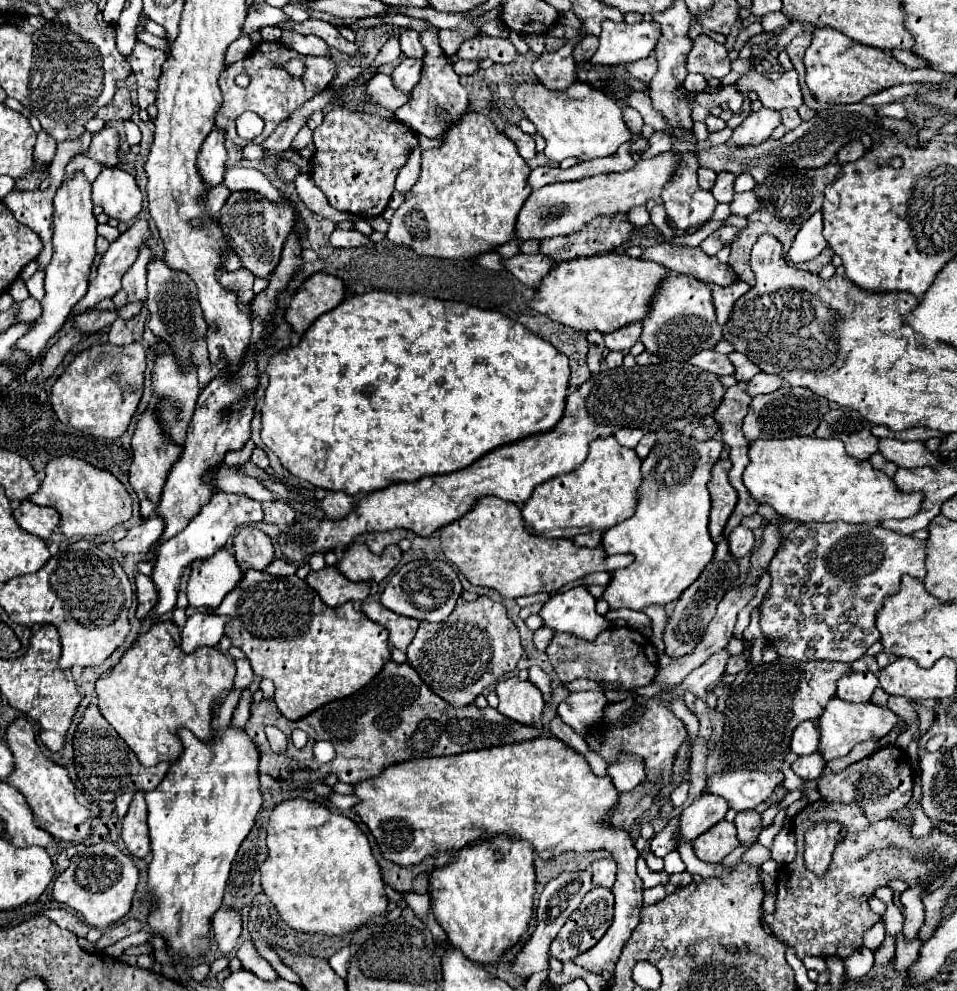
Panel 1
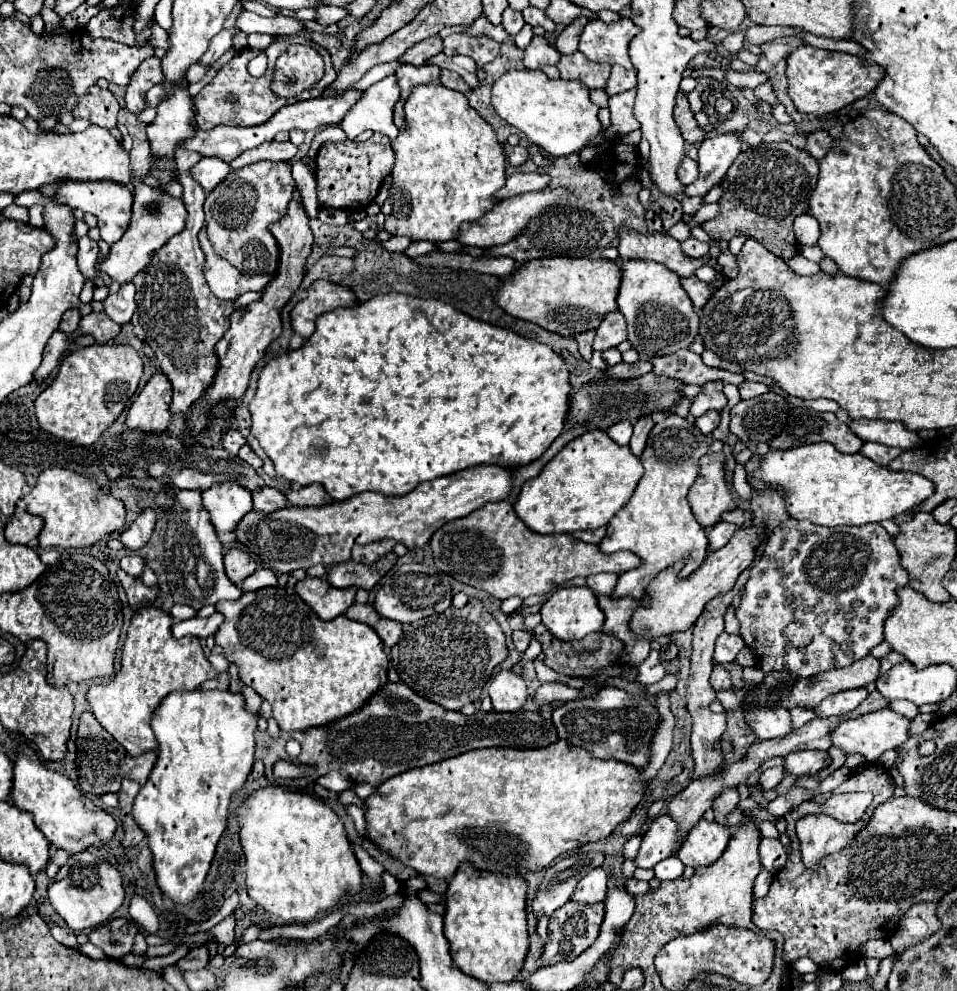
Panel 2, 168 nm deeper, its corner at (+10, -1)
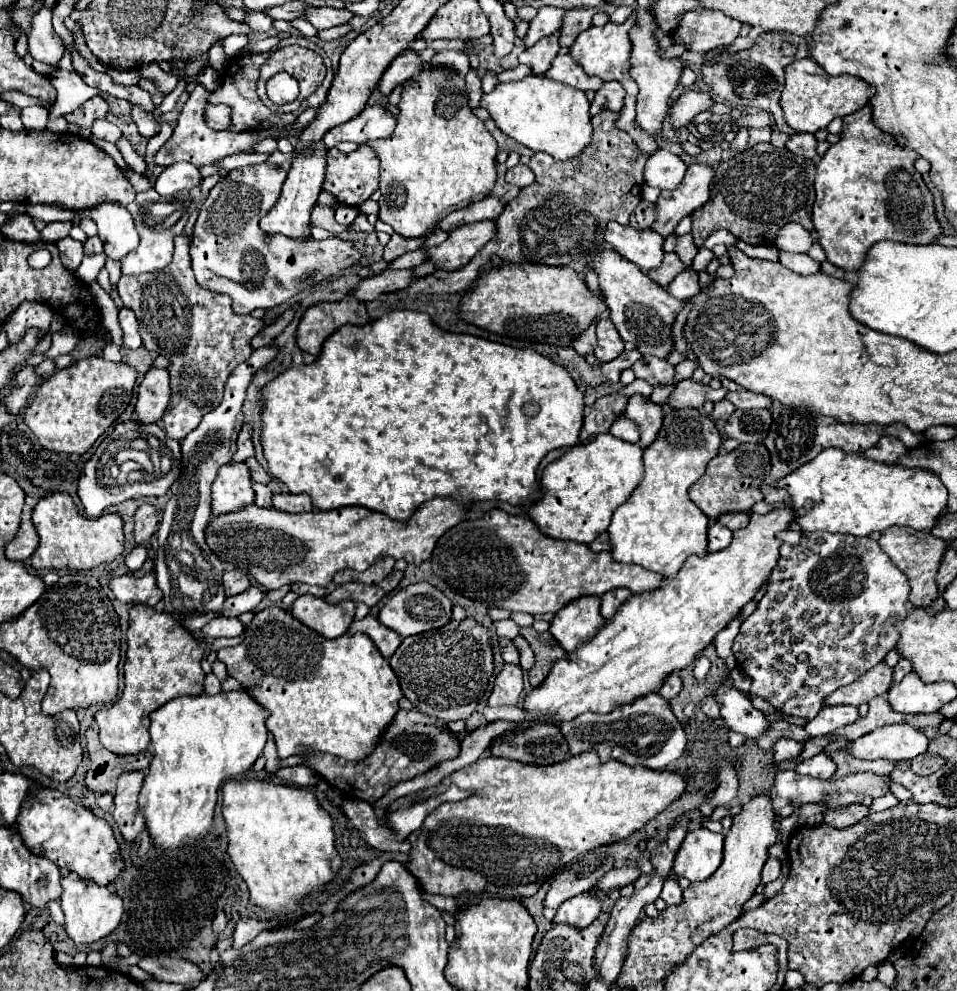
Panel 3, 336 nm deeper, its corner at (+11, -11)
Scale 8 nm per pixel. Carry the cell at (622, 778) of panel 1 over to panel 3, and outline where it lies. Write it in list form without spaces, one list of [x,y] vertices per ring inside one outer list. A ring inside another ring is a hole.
[[[657,693],[639,697],[631,705],[615,707],[607,715],[583,713],[575,717],[573,721],[563,721],[559,729],[565,741],[569,743],[571,755],[595,751],[603,763],[615,759],[625,765],[641,765],[641,767],[649,767],[657,771],[661,771],[671,761],[679,759],[687,745],[685,731],[679,725],[677,717],[673,715],[669,701],[665,701]]]

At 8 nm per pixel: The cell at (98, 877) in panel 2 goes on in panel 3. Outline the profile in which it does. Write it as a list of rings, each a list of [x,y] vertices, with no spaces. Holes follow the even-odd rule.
[[[77,873],[65,875],[61,879],[61,885],[63,885],[63,893],[61,893],[59,905],[65,913],[65,931],[75,941],[75,945],[99,941],[101,937],[109,935],[121,923],[123,901],[117,893],[111,893],[111,891],[103,893],[101,885],[97,885],[95,881],[85,881],[77,877]]]

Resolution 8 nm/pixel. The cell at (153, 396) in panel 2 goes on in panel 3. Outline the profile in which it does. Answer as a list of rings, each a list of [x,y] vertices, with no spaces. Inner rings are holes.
[[[151,367],[139,385],[137,403],[135,403],[135,421],[157,423],[169,403],[169,373],[167,369]]]

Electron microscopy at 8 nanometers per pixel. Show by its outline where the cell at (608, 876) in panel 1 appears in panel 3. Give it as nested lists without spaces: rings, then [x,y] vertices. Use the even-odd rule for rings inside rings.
[[[579,893],[577,897],[571,897],[565,901],[555,915],[555,923],[571,923],[577,927],[587,927],[591,921],[595,921],[601,913],[601,901],[595,893]]]

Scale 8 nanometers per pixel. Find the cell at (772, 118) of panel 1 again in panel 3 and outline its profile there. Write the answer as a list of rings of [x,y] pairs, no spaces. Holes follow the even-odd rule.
[[[693,163],[687,169],[683,187],[675,191],[661,191],[655,203],[657,221],[653,223],[653,229],[661,237],[669,237],[675,231],[673,225],[709,201],[709,185],[713,183],[713,175],[715,165]]]

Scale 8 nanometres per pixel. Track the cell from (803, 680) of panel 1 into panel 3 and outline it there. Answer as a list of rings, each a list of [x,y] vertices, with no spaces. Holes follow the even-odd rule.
[[[885,663],[875,665],[869,669],[869,673],[861,675],[851,685],[833,691],[829,697],[825,697],[825,705],[853,705],[859,707],[861,703],[869,703],[873,697],[879,697],[889,691],[891,687],[893,671]]]

